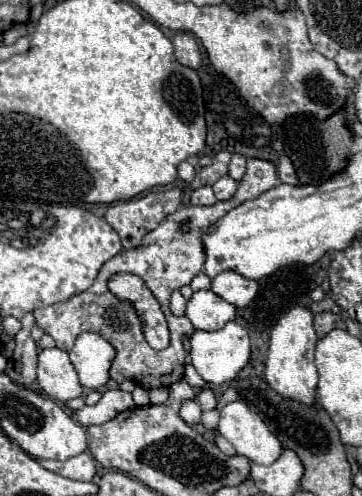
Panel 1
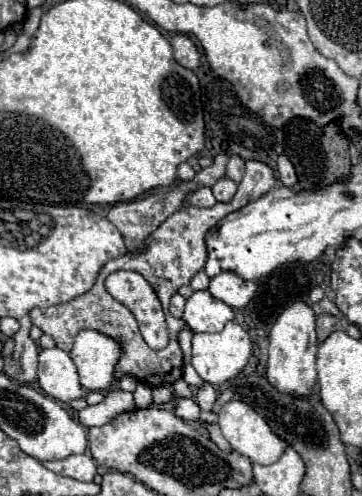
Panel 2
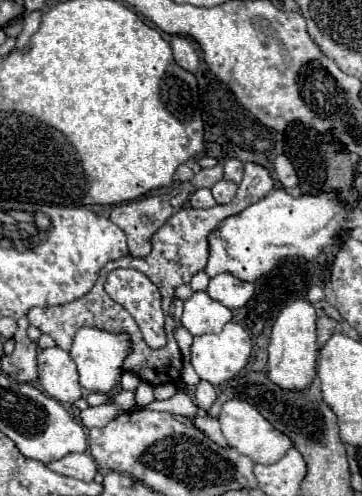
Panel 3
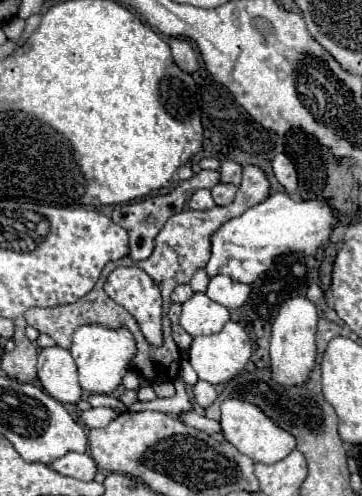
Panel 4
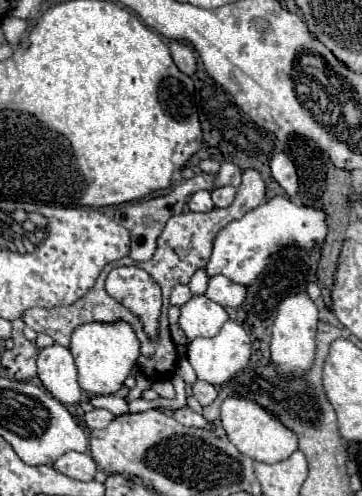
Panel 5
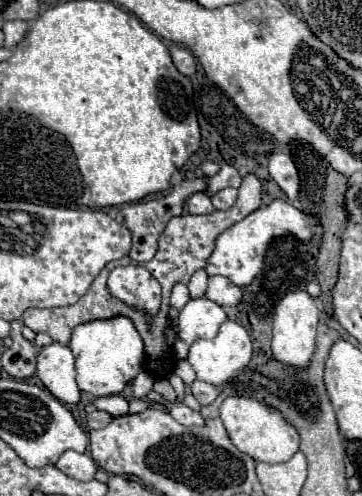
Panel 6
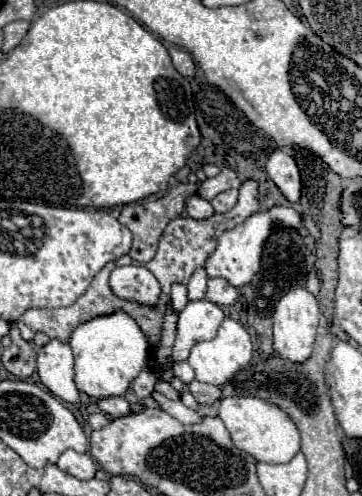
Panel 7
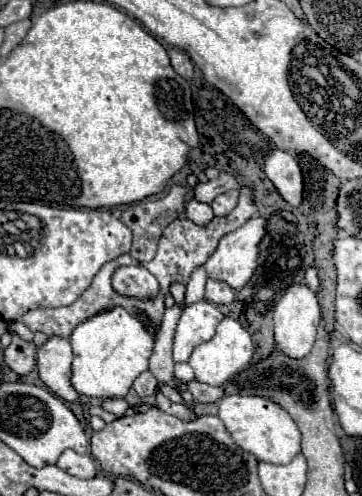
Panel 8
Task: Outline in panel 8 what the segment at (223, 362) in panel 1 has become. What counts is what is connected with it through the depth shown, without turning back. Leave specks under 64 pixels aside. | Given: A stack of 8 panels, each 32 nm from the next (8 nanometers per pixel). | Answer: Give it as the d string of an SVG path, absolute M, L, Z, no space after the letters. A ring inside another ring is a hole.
M224 318L218 324L216 336L212 340L208 340L208 342L198 344L192 350L188 364L194 368L198 382L212 384L212 386L222 386L224 382L228 382L236 372L240 372L252 360L252 354L254 354L254 344L252 344L250 334L236 320Z

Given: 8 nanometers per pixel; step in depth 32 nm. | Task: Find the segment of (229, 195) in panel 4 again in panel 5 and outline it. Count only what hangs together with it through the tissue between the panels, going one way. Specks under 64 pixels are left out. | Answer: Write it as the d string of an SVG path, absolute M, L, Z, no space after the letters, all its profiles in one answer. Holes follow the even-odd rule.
M234 186L212 188L212 200L214 200L214 206L218 206L218 208L226 208L228 204L232 204L234 196L236 196L236 188Z

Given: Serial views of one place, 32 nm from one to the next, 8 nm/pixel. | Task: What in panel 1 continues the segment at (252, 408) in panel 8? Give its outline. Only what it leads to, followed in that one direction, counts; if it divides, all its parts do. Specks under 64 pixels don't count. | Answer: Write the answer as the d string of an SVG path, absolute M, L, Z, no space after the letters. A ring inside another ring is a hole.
M230 402L220 410L218 432L232 442L240 456L256 464L272 464L282 452L282 444L272 436L264 420L244 402Z

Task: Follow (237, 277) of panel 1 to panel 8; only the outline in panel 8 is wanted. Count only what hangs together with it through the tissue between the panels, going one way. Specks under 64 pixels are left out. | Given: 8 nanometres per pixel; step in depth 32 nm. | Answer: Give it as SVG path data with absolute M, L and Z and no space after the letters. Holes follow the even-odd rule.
M208 280L206 284L206 300L214 304L232 304L236 298L236 292L220 280Z

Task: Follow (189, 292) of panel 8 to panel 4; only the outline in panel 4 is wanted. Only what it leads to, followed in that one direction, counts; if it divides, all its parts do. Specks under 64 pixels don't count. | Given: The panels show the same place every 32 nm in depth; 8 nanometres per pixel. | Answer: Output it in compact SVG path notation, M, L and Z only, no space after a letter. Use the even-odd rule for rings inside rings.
M198 270L194 276L192 276L192 280L190 280L190 286L192 286L192 290L194 292L206 292L206 286L208 286L208 274L204 272L204 270Z

